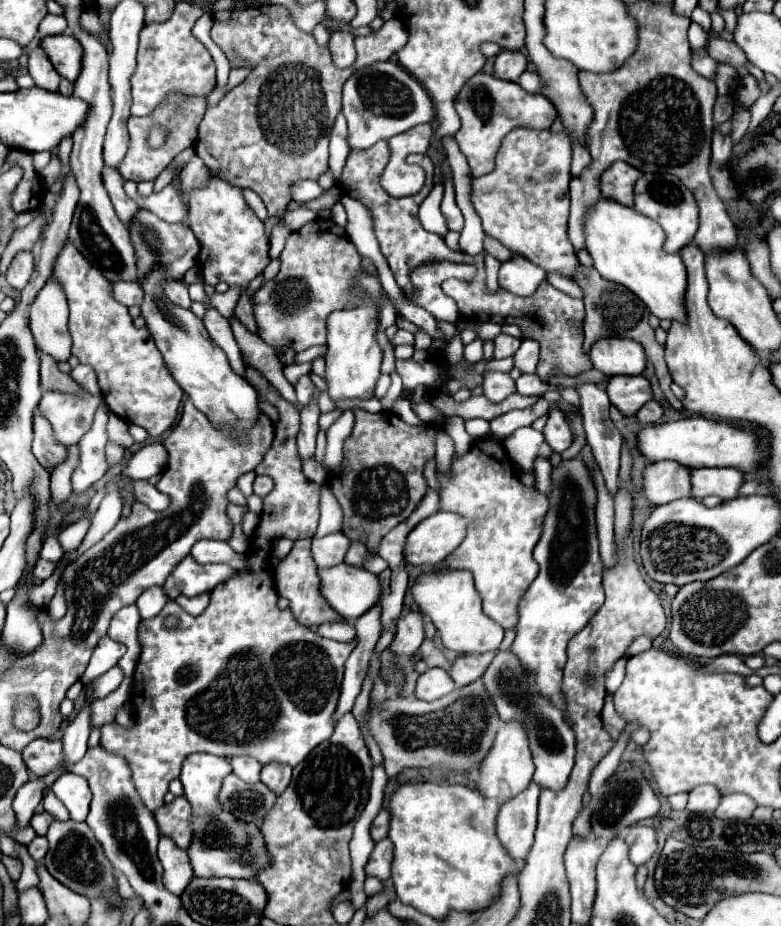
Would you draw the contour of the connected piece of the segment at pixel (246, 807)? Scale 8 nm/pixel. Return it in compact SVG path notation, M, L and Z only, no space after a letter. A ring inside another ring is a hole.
M233 773L225 777L223 789L219 793L219 801L227 811L243 821L261 821L265 813L275 805L277 795L263 787L263 783L243 783Z

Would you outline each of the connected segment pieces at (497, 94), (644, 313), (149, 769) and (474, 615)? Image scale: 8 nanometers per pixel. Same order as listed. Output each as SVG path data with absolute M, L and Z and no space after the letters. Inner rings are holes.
M477 73L467 81L467 85L459 91L459 97L455 99L455 109L461 117L461 129L453 137L459 145L459 151L467 157L473 177L487 175L495 169L495 155L507 131L515 127L549 129L557 115L551 101L543 95L531 95L517 83L501 81L485 73Z
M579 267L579 273L575 277L577 285L583 289L585 293L585 319L583 319L583 333L585 333L585 341L583 341L583 351L589 353L591 345L599 339L599 337L629 337L629 339L635 339L637 343L643 345L645 349L645 355L647 359L655 365L655 373L657 373L657 379L659 379L659 387L661 391L665 393L667 401L671 403L673 409L681 411L681 401L671 393L669 385L671 385L671 375L669 375L669 369L665 365L665 359L663 359L663 347L655 341L655 333L653 329L649 327L647 319L649 319L649 309L645 307L645 303L635 297L629 289L625 289L623 285L617 285L613 281L607 281L603 279L595 269L587 269L587 267Z
M247 367L245 379L257 391L257 395L263 401L269 401L279 413L273 445L255 469L257 475L269 475L275 481L275 489L267 495L267 501L263 501L267 507L263 507L261 523L253 537L249 567L237 577L217 585L211 591L209 607L201 615L191 617L175 601L169 601L157 617L145 621L139 627L139 641L143 643L143 649L133 673L135 685L131 689L135 723L133 727L121 727L117 723L107 723L101 727L101 747L107 753L123 755L123 759L127 759L135 789L149 811L155 811L163 805L169 783L179 777L181 763L191 753L211 753L221 757L249 755L263 765L279 761L295 767L301 763L313 747L333 735L335 723L331 723L331 715L335 713L335 703L339 701L339 683L343 681L347 655L355 647L355 641L339 643L309 631L293 619L291 611L281 611L277 607L273 569L267 563L271 543L279 537L311 539L315 535L319 523L321 485L311 483L301 471L301 459L295 443L299 433L299 409L285 401L257 369ZM169 615L177 617L177 625L173 629L165 627L165 619Z
M439 571L439 573L423 573L417 583L413 585L413 597L419 609L431 617L433 625L437 627L441 641L447 649L465 655L465 653L485 653L497 651L503 641L503 627L491 621L481 611L481 599L475 591L473 579L469 571Z

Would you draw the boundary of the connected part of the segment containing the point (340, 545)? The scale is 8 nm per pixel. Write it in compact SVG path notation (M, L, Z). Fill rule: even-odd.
M331 533L325 537L313 537L311 555L313 555L317 567L333 567L333 565L343 563L347 547L349 547L347 535Z

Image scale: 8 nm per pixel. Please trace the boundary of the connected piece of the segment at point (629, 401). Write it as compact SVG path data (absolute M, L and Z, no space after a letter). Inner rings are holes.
M617 375L607 381L607 395L623 415L635 415L647 401L653 399L651 385L643 375Z

